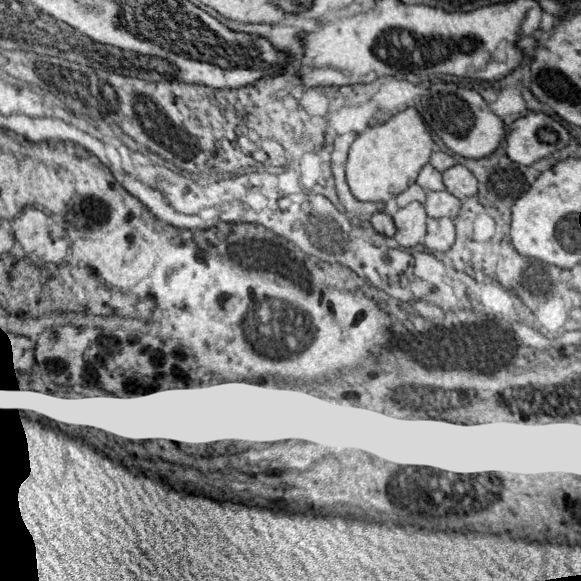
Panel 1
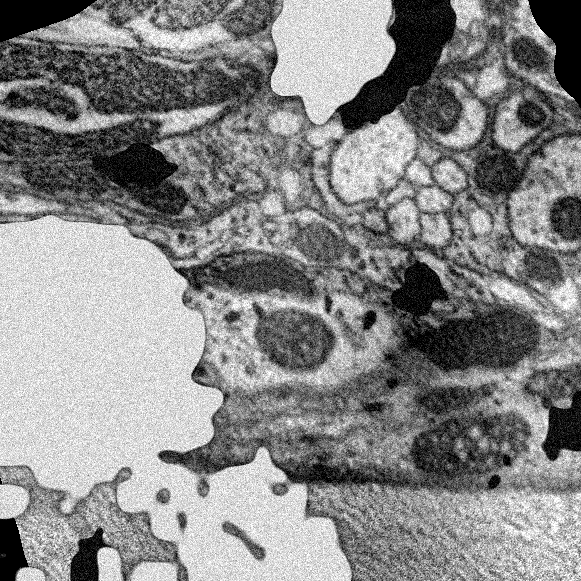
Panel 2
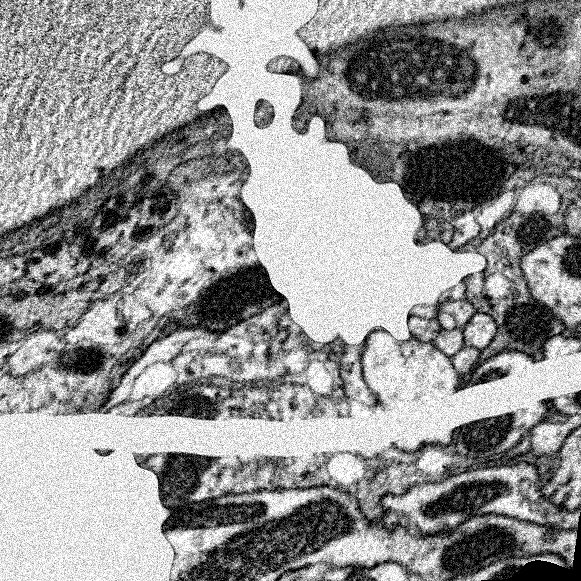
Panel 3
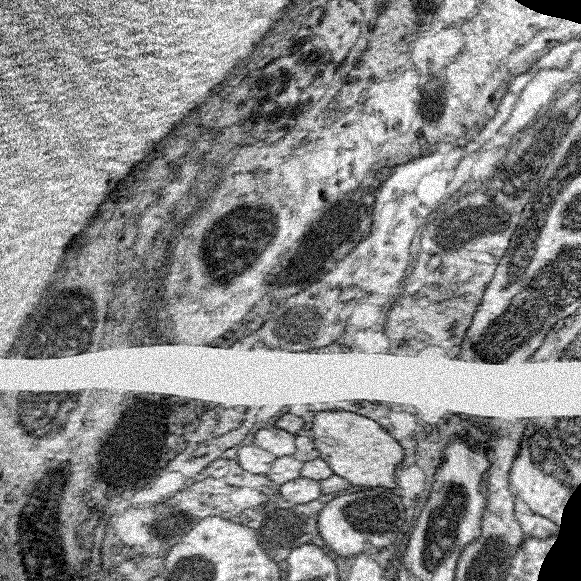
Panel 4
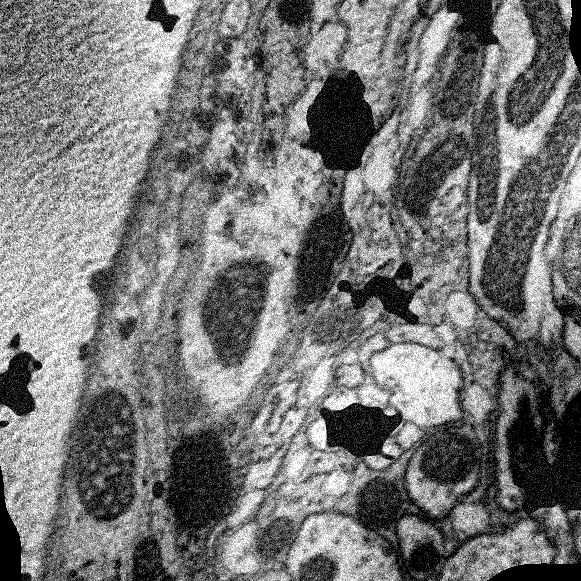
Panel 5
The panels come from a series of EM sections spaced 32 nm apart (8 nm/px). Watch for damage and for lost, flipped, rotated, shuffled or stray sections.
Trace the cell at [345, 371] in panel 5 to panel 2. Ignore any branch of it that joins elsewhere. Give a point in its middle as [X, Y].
[374, 219]

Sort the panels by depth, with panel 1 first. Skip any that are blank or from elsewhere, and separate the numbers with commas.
1, 2, 4, 3, 5

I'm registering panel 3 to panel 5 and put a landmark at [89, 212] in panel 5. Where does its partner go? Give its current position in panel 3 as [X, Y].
[189, 86]

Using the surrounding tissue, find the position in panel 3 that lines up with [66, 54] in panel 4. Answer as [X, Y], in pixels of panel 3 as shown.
[156, 0]

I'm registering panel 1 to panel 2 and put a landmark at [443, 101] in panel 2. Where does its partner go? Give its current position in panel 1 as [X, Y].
[460, 110]

